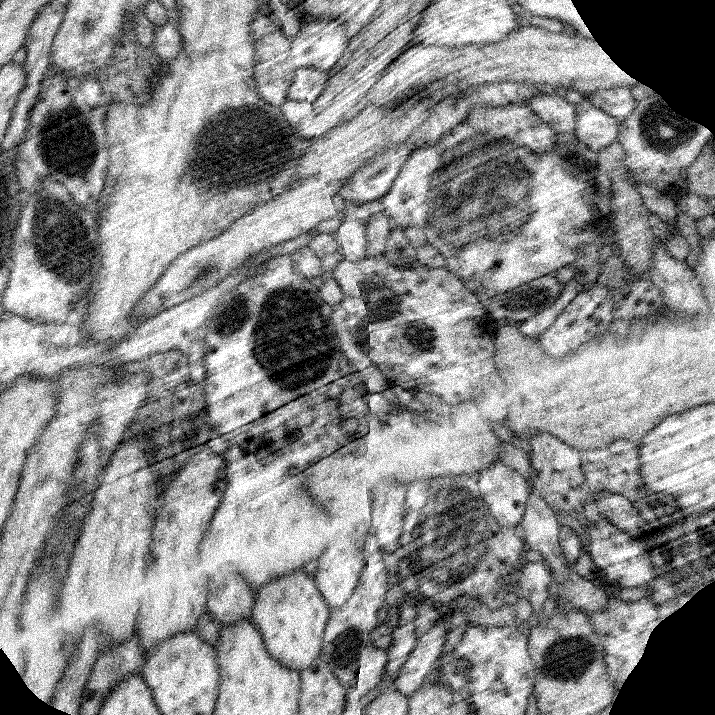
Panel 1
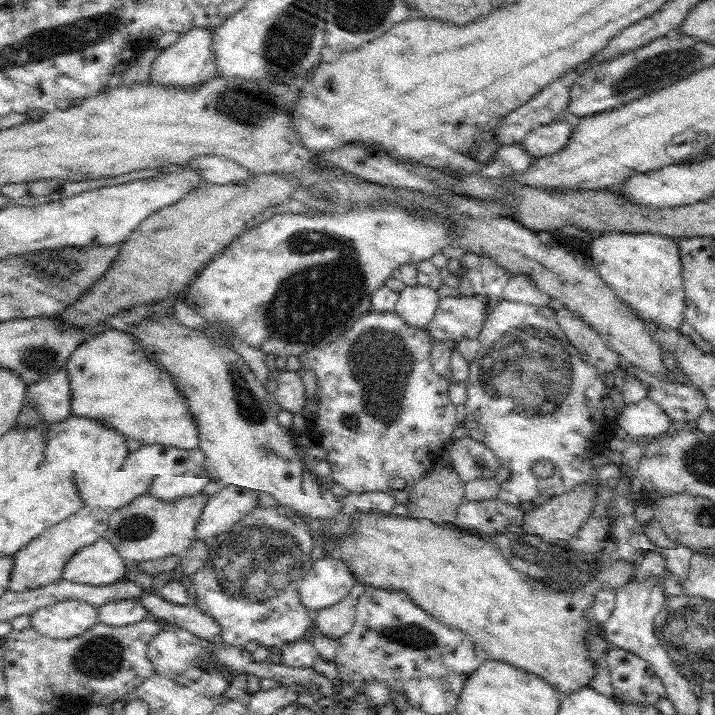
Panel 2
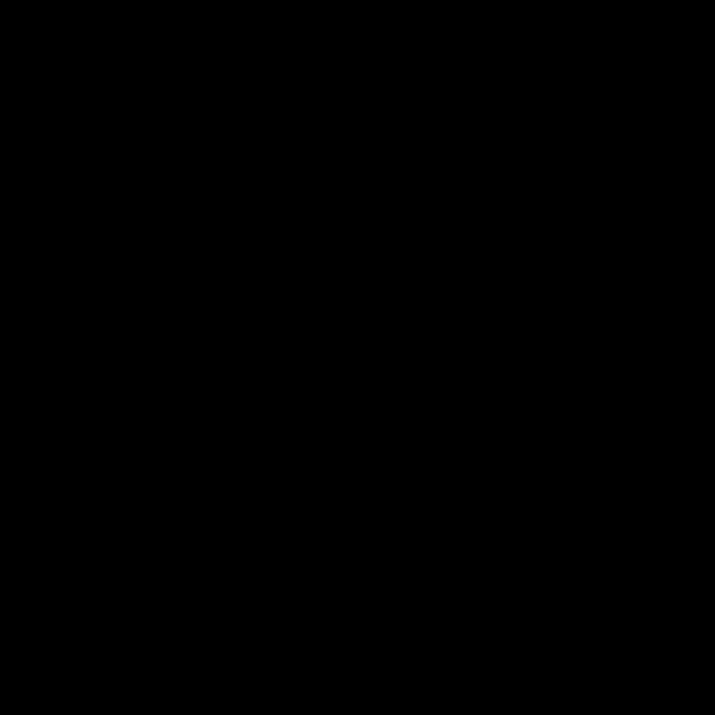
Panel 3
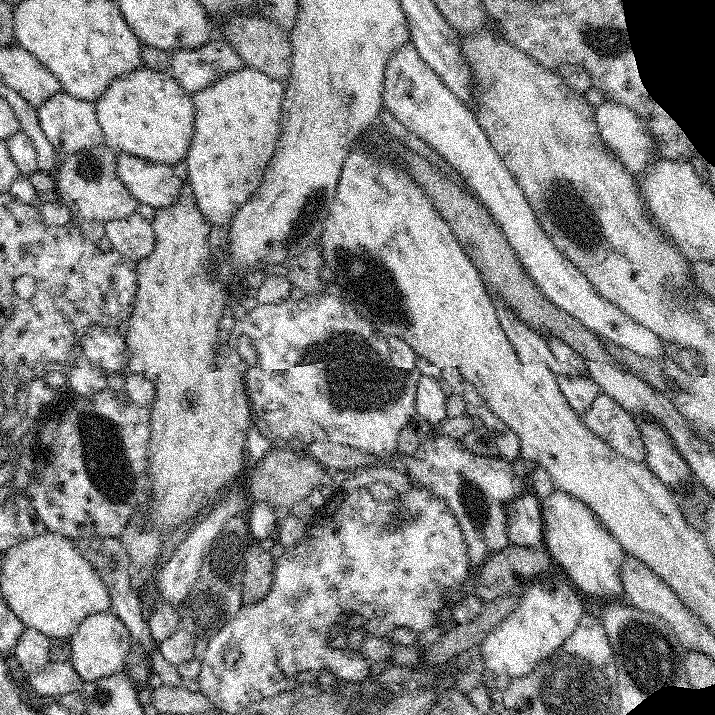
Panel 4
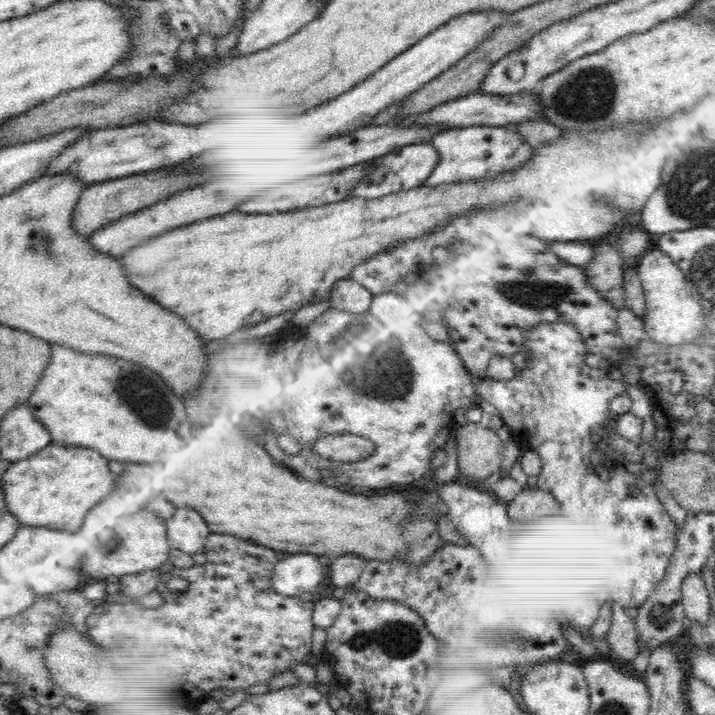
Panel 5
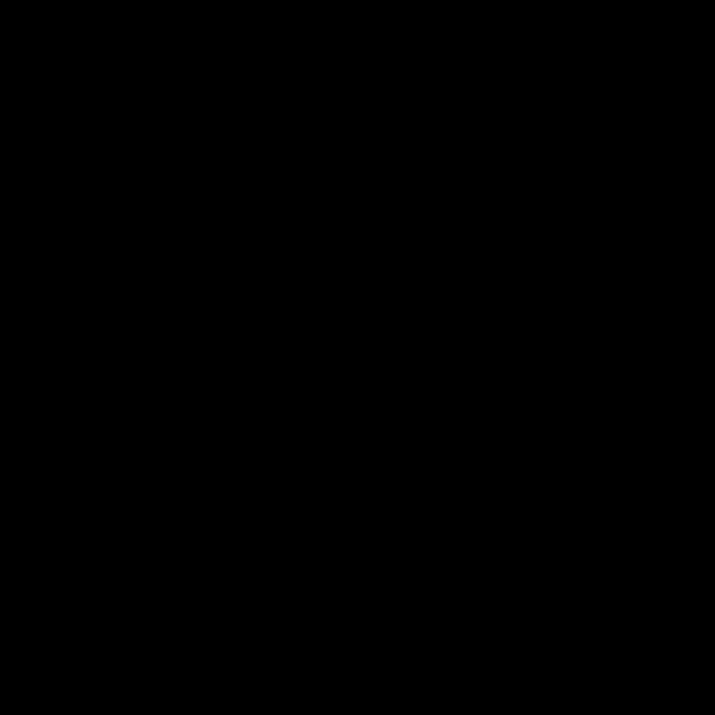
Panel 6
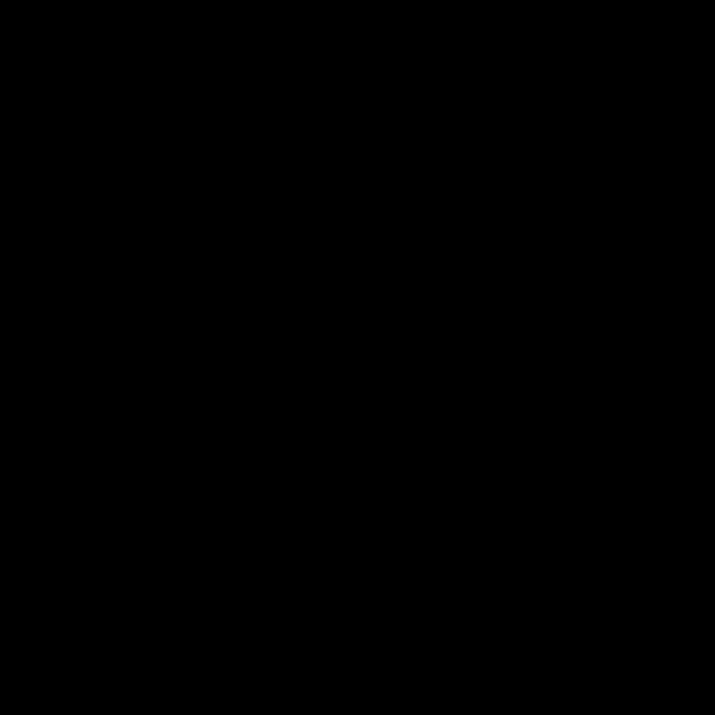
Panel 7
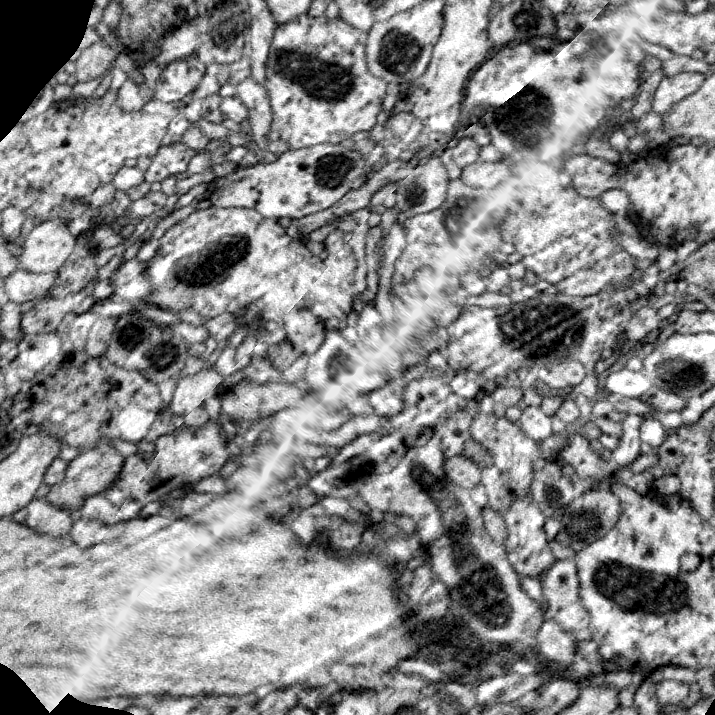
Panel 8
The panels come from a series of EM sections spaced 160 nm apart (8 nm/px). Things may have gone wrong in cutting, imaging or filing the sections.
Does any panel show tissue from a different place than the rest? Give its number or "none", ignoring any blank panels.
8

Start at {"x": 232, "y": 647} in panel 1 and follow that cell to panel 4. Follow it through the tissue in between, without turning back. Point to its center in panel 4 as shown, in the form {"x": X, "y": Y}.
{"x": 84, "y": 40}

